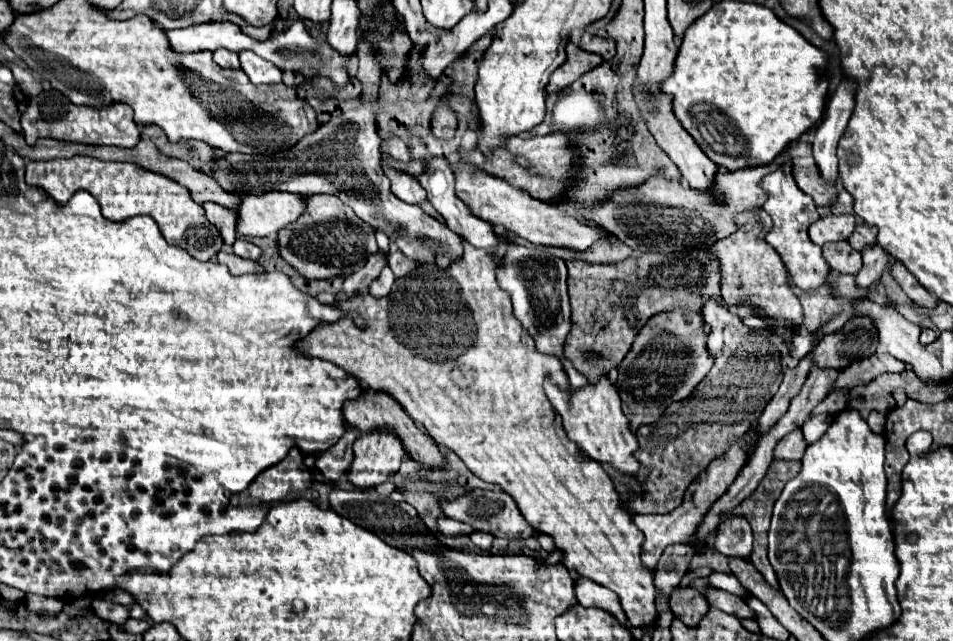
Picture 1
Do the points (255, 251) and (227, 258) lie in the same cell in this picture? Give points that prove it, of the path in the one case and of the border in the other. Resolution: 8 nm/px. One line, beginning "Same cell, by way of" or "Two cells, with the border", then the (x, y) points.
Two cells, with the border (231, 250), (235, 254), (237, 254), (237, 256), (242, 256), (243, 258), (258, 262)

